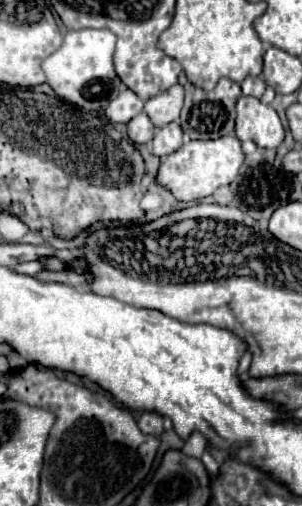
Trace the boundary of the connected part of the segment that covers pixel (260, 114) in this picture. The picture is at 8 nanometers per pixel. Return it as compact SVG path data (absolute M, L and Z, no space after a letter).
M239 97L235 135L245 141L251 139L259 147L275 149L285 139L285 129L277 111L255 97Z

